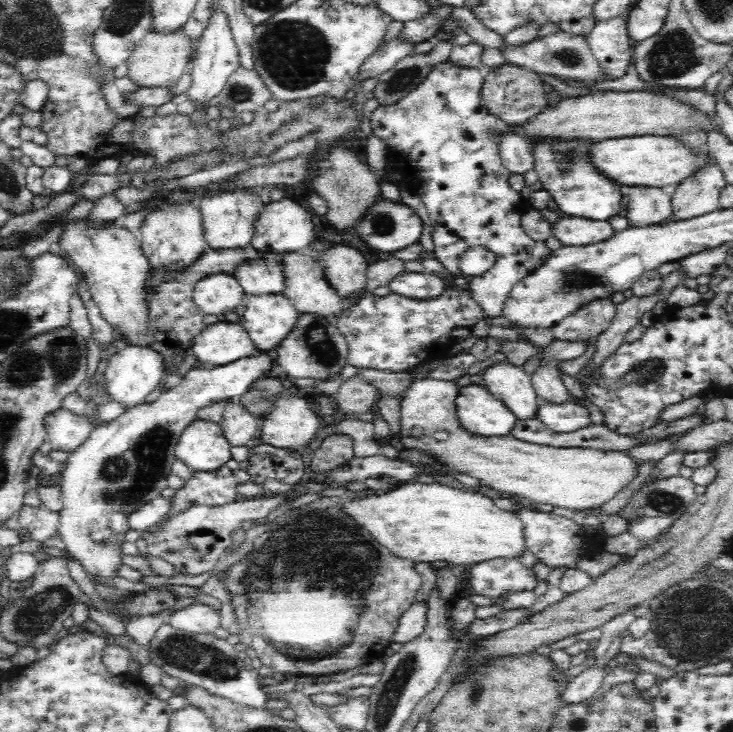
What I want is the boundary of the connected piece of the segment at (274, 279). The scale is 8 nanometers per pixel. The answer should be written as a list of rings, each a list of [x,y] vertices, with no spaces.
[[[254,260],[244,264],[233,275],[251,297],[280,296],[286,294],[287,276],[278,264],[271,260]]]

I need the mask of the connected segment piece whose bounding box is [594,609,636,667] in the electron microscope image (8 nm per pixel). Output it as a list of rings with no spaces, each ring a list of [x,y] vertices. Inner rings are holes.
[[[630,609],[612,616],[610,620],[604,621],[602,626],[599,626],[601,637],[597,647],[594,649],[598,667],[601,666],[602,662],[607,662],[614,658],[620,651],[621,634],[629,628],[629,624],[634,622],[635,618],[633,609]]]

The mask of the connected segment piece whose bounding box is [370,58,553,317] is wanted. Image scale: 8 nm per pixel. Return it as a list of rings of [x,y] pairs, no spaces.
[[[448,58],[444,62],[428,66],[422,78],[404,98],[396,102],[379,105],[370,116],[372,134],[386,144],[395,164],[396,174],[407,183],[410,192],[418,195],[432,221],[430,241],[434,243],[434,257],[454,272],[456,277],[464,276],[460,271],[460,258],[469,247],[485,246],[496,256],[495,264],[481,276],[467,279],[469,289],[478,299],[488,317],[500,316],[500,308],[508,298],[508,292],[520,279],[531,274],[551,256],[553,250],[544,241],[536,241],[525,234],[521,226],[522,213],[526,209],[519,192],[511,189],[508,178],[511,174],[502,164],[496,137],[492,137],[492,124],[497,118],[491,116],[480,102],[480,86],[484,71],[476,66],[464,66]]]

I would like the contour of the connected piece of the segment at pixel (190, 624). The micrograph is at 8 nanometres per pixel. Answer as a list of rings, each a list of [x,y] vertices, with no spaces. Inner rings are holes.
[[[196,601],[169,614],[165,622],[176,630],[195,635],[213,633],[219,627],[219,613],[212,607]]]

